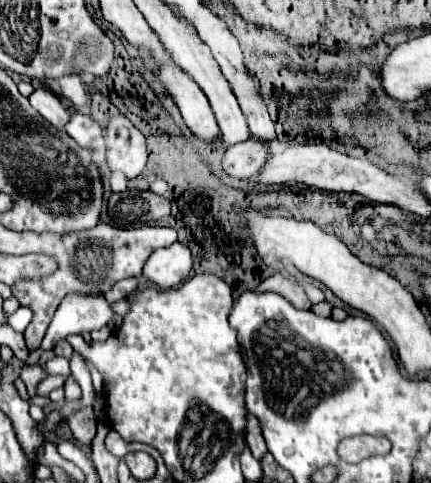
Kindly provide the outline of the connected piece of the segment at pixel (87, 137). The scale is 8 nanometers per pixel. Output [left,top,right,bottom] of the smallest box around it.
[65,112,101,148]

